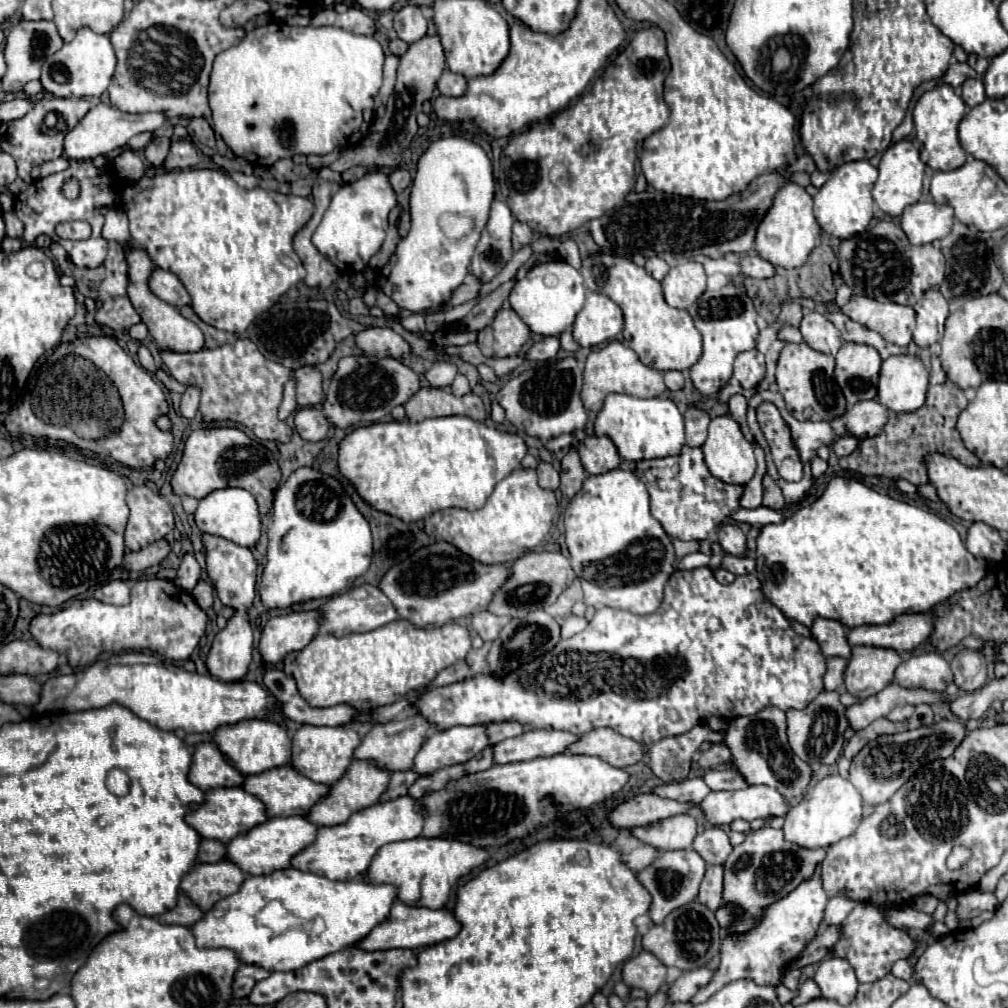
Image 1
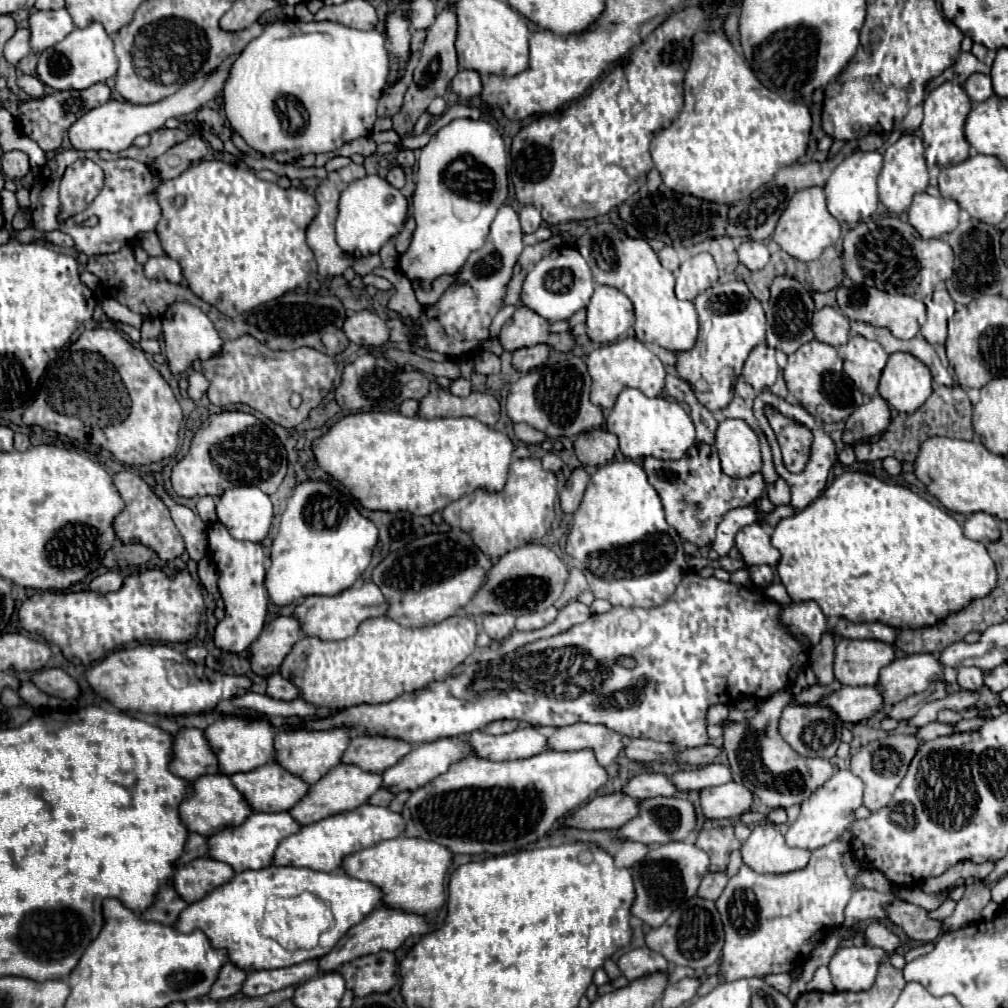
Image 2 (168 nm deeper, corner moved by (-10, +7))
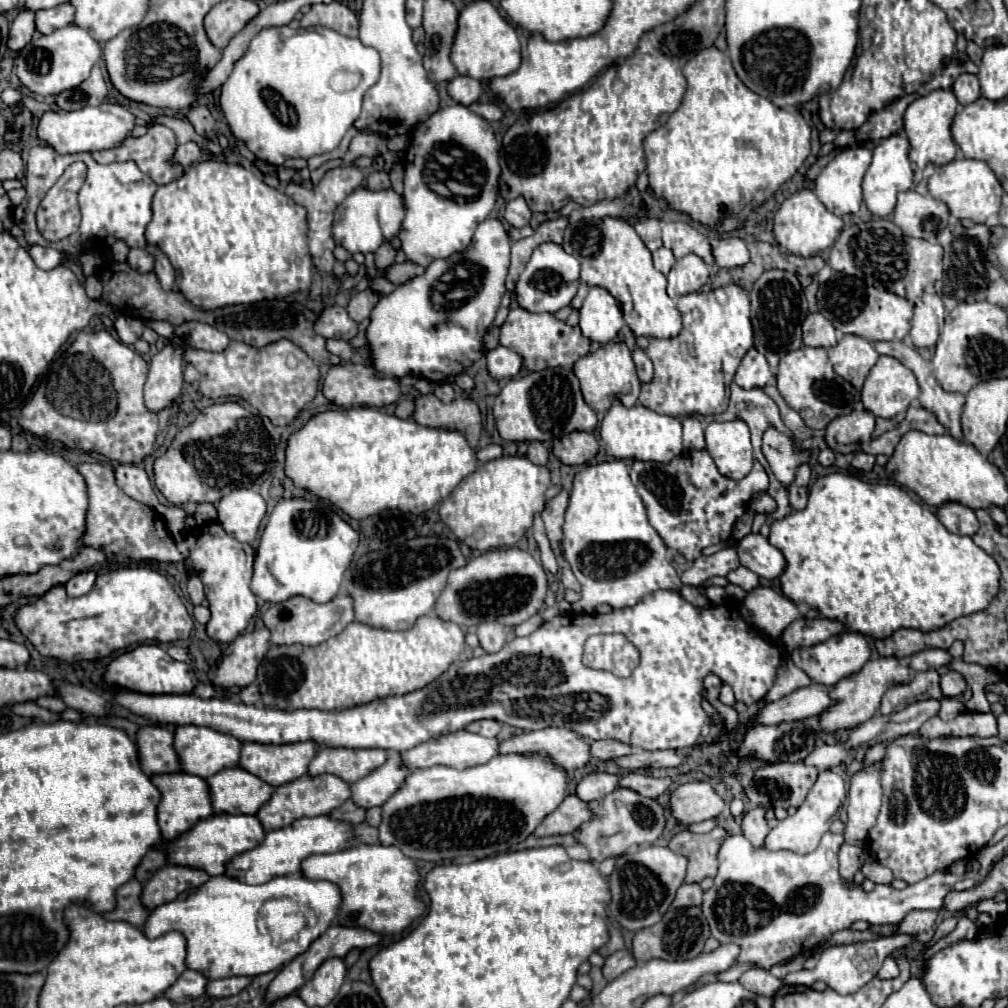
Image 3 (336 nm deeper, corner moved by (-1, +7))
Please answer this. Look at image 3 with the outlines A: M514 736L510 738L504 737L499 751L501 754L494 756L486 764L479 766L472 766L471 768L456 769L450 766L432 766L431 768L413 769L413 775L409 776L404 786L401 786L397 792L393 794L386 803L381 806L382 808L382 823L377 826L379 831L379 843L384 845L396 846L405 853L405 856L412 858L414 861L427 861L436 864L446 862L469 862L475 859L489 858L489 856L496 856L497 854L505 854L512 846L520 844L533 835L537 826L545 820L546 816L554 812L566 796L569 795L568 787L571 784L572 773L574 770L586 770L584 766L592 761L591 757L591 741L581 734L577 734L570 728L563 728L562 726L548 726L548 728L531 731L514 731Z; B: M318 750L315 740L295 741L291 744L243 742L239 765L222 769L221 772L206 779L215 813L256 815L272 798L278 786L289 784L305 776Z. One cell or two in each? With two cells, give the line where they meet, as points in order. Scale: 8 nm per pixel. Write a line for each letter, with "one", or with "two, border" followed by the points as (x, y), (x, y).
A: two, border (501, 753), (547, 753), (571, 774)
B: two, border (239, 766), (254, 773), (275, 788)

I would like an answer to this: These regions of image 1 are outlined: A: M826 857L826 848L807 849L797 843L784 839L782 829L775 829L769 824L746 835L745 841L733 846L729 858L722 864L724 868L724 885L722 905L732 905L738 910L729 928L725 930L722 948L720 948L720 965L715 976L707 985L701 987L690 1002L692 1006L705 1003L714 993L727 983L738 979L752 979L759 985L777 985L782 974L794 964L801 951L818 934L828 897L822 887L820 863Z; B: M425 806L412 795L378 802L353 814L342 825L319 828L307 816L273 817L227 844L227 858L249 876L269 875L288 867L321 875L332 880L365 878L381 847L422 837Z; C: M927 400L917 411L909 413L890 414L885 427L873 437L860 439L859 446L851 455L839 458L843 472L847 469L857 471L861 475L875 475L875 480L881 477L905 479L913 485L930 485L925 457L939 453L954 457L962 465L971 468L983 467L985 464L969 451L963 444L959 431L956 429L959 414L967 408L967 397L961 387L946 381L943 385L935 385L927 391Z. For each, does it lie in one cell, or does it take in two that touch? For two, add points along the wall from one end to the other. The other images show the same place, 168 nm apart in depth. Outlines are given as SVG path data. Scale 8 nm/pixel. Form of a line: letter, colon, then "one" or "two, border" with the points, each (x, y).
A: two, border (818, 868), (810, 878), (772, 902), (756, 926), (744, 934), (725, 935)
B: two, border (320, 828), (316, 833), (314, 841), (290, 861), (292, 866)
C: one

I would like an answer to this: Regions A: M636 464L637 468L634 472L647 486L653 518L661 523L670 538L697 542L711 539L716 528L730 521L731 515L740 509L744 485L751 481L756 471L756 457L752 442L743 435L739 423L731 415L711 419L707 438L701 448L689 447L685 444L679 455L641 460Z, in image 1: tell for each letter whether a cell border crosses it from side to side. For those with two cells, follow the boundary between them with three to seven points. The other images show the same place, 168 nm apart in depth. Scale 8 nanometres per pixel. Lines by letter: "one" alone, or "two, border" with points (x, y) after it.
A: two, border (701, 448), (704, 463), (714, 476), (724, 482), (743, 486)

